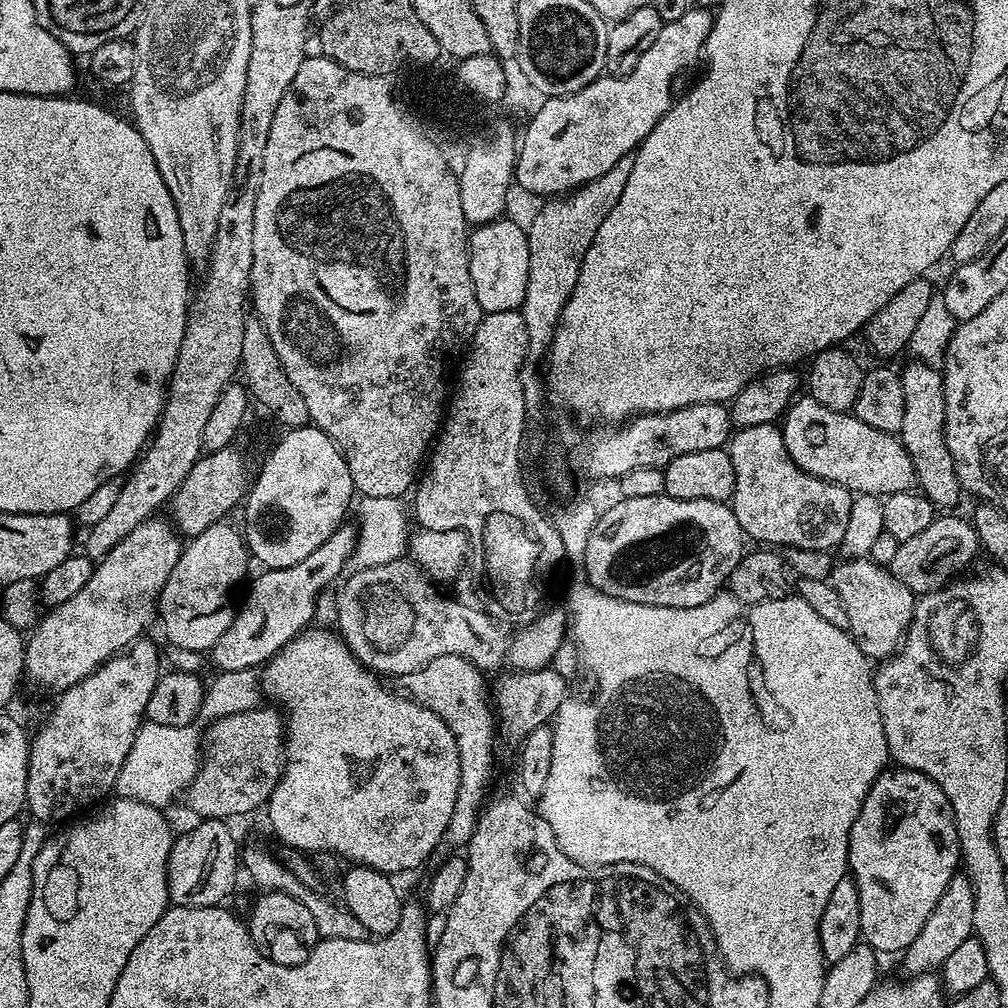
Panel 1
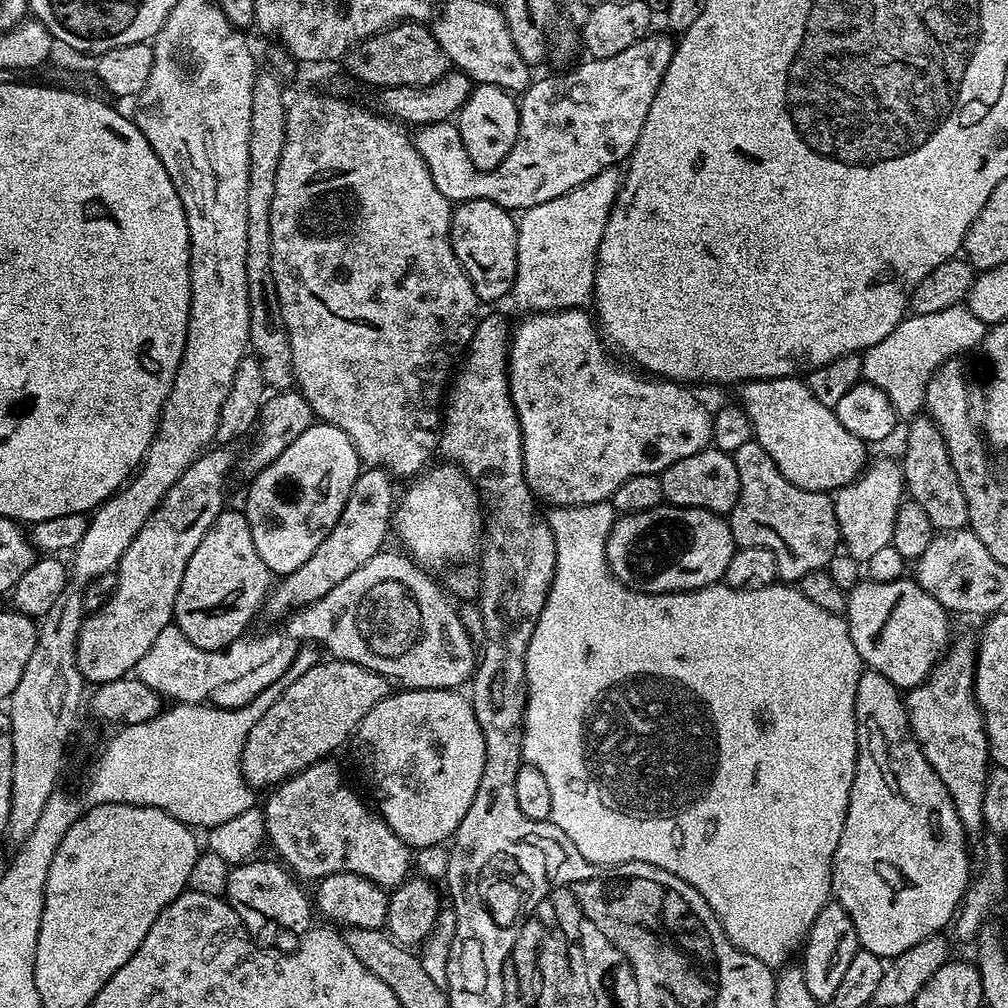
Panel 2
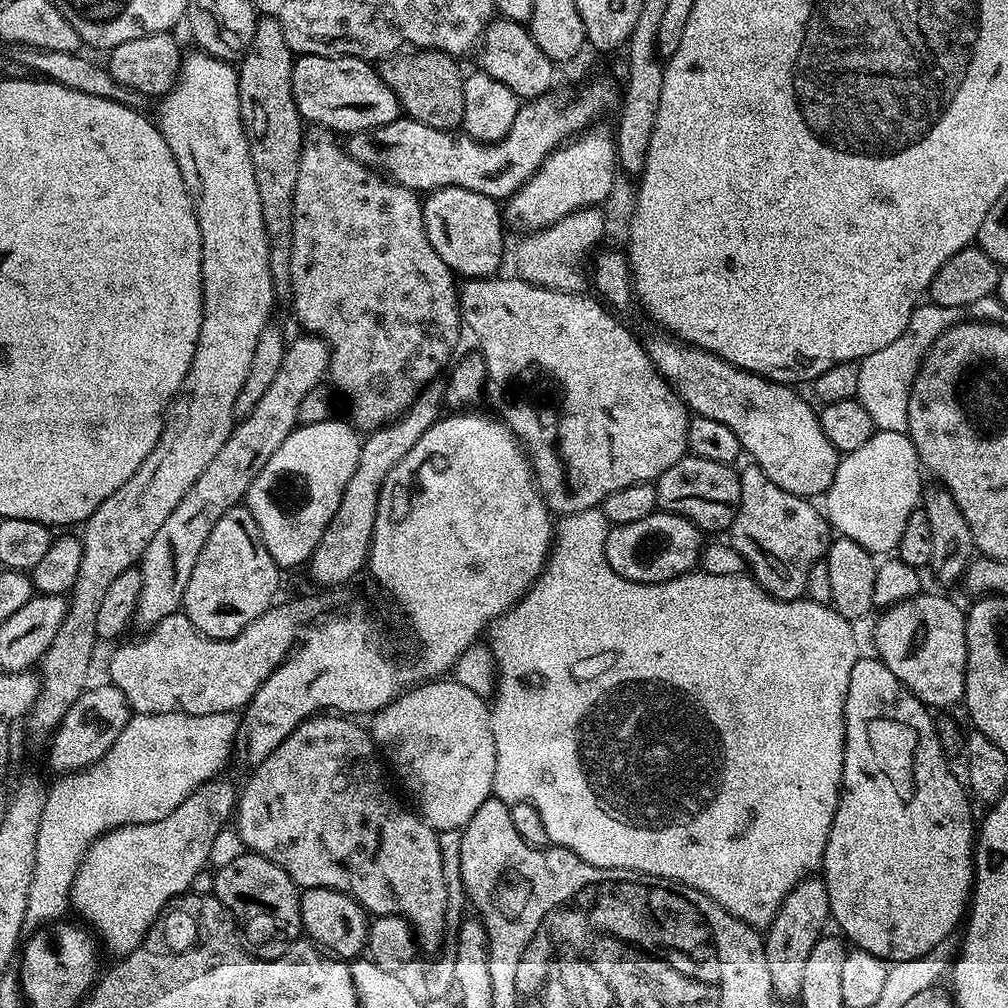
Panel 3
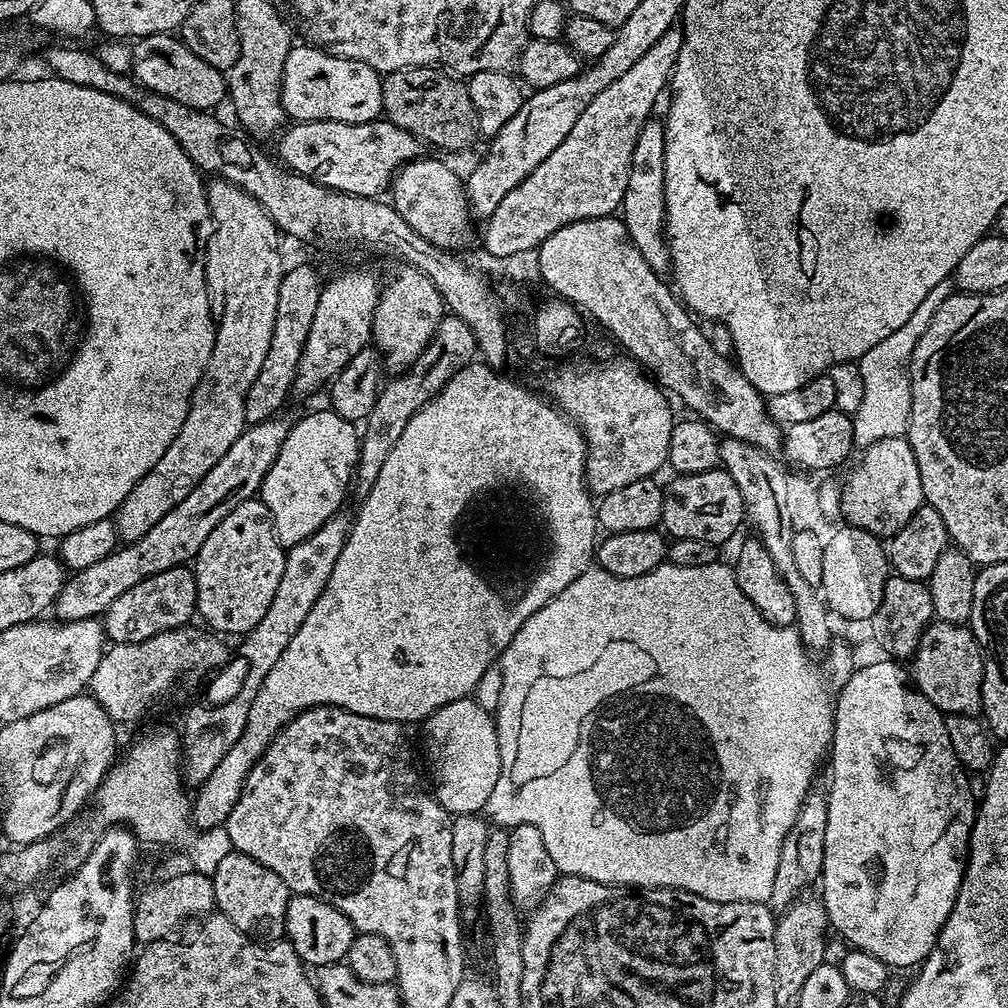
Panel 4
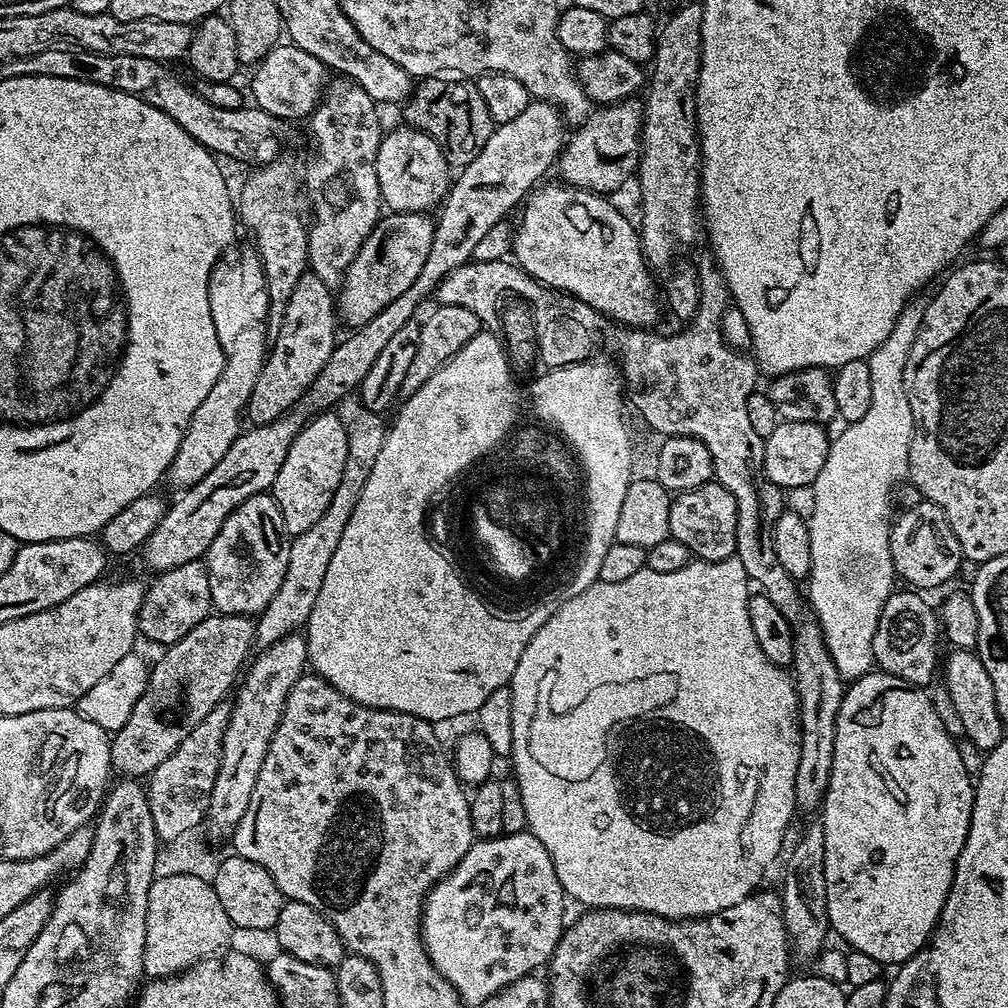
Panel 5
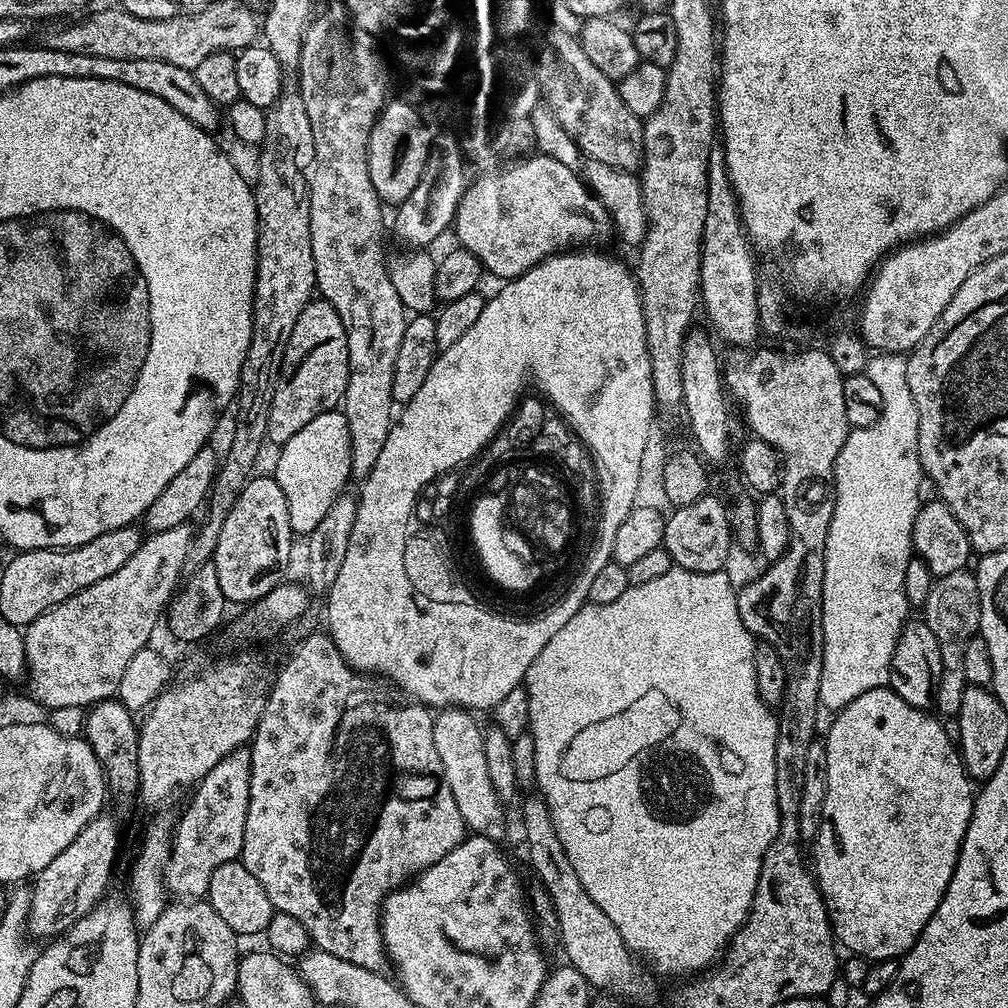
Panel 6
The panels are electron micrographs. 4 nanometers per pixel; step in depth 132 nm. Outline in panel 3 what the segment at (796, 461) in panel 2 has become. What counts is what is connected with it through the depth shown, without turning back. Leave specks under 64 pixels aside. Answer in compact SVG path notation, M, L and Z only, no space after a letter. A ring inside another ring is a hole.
M659 335L647 341L648 357L689 410L730 426L741 449L752 455L751 463L758 465L774 486L805 498L825 495L842 456L822 434L817 409L812 409L795 387L743 372L713 352L686 344L675 335Z

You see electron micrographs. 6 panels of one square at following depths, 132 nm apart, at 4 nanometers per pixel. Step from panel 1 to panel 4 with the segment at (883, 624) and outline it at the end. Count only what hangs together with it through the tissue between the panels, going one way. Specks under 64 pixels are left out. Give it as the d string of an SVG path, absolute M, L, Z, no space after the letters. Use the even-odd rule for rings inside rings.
M936 620L920 636L920 646L910 660L910 676L917 692L921 692L934 706L950 716L976 716L982 709L982 682L984 681L984 656L974 638L971 627Z

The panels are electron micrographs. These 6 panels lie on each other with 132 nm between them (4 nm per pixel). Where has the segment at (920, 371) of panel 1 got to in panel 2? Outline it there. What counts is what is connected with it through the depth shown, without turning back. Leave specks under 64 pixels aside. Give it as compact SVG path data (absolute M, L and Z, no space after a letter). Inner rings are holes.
M927 414L911 417L909 424L912 425L909 426L908 437L904 440L904 460L902 459L903 487L907 495L918 502L922 510L926 510L937 533L967 528L966 494L962 494L962 485L958 482L954 462L950 462L950 450L946 450L940 428Z

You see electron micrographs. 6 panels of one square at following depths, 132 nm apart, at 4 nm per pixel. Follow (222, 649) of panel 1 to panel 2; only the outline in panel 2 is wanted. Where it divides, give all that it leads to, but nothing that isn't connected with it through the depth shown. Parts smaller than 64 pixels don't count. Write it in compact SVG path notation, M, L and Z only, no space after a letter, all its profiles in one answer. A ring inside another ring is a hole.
M365 467L360 477L354 482L350 490L350 498L346 498L346 506L342 510L342 518L326 534L322 546L314 550L314 554L298 570L283 577L269 591L266 599L266 612L272 616L284 618L293 610L304 608L318 598L326 598L338 582L350 578L358 566L366 566L370 558L374 558L385 547L384 539L388 536L388 526L394 522L394 492L392 496L393 477L389 476L383 468Z

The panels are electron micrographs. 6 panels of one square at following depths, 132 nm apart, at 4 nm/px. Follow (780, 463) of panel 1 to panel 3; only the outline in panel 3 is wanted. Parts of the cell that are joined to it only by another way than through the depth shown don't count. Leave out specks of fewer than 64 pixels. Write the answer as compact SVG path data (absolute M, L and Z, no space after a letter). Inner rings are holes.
M745 463L740 473L740 505L730 529L730 543L734 550L750 566L750 575L756 585L775 600L799 600L805 595L806 578L810 574L810 566L821 563L825 559L830 543L830 525L825 519L825 513L815 508L811 499L795 496L770 482L758 465Z

